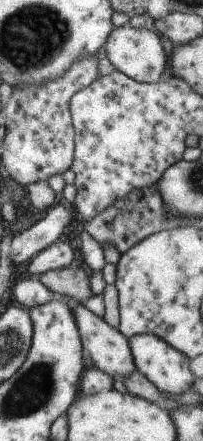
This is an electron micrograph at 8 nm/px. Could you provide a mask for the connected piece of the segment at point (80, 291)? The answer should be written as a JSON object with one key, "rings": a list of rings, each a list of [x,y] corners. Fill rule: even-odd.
{"rings":[[[66,266],[38,275],[39,282],[53,292],[55,296],[68,298],[73,302],[82,304],[92,296],[88,277],[89,274],[84,266],[77,268]]]}

